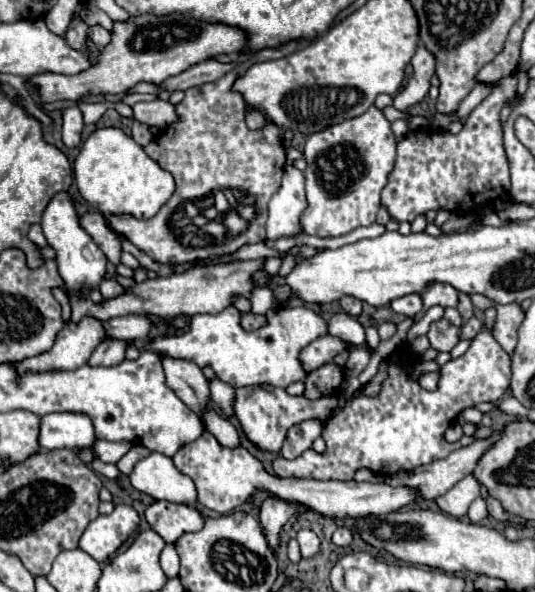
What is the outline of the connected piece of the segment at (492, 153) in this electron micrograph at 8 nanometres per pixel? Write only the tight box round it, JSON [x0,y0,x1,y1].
[382,75,516,221]

